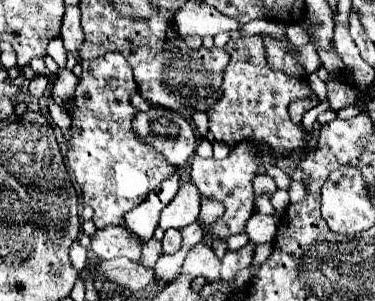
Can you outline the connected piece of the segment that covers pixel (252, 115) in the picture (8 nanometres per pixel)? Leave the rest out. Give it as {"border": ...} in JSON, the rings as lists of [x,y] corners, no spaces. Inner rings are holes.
{"border":[[[260,36],[230,40],[224,50],[230,54],[230,62],[222,74],[222,96],[206,112],[210,120],[210,132],[214,134],[216,142],[228,144],[230,148],[238,146],[240,142],[254,142],[268,148],[274,158],[282,158],[294,150],[306,148],[306,130],[294,124],[288,114],[288,104],[292,100],[316,100],[316,94],[308,86],[306,78],[272,70],[268,66]]]}

